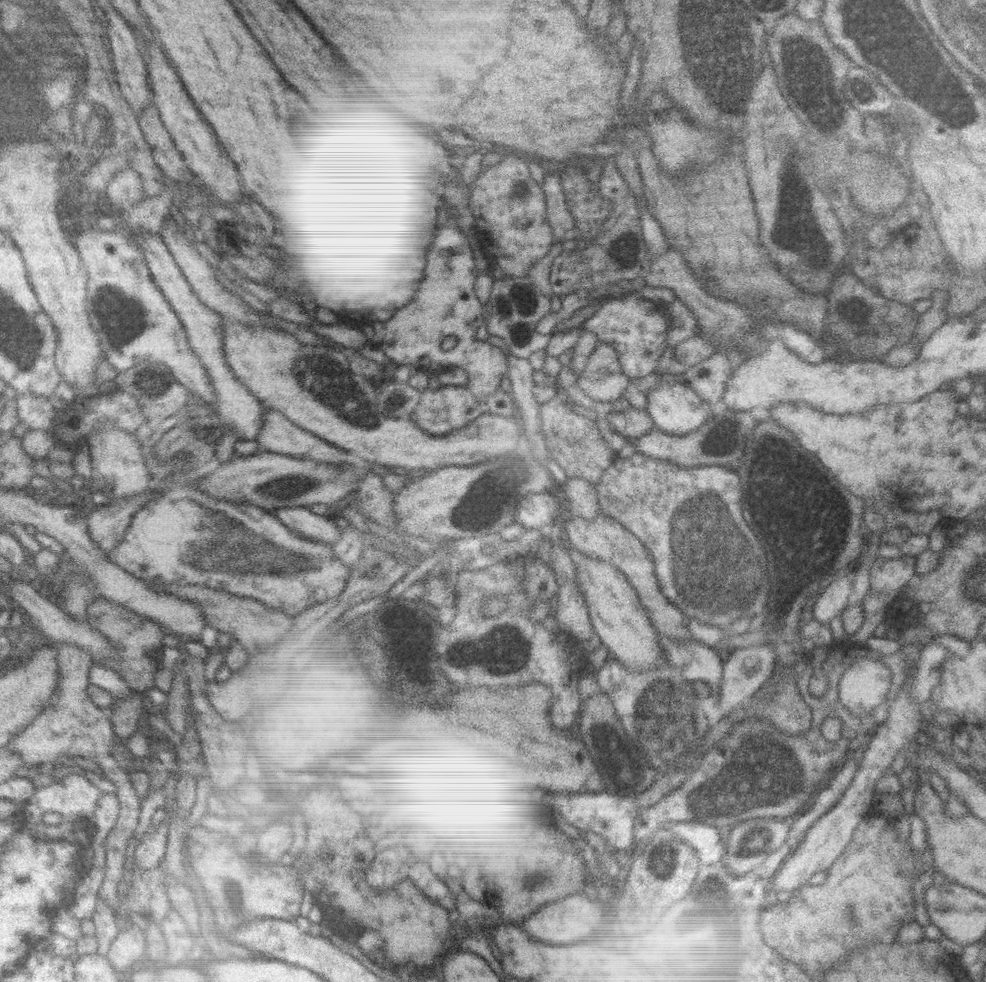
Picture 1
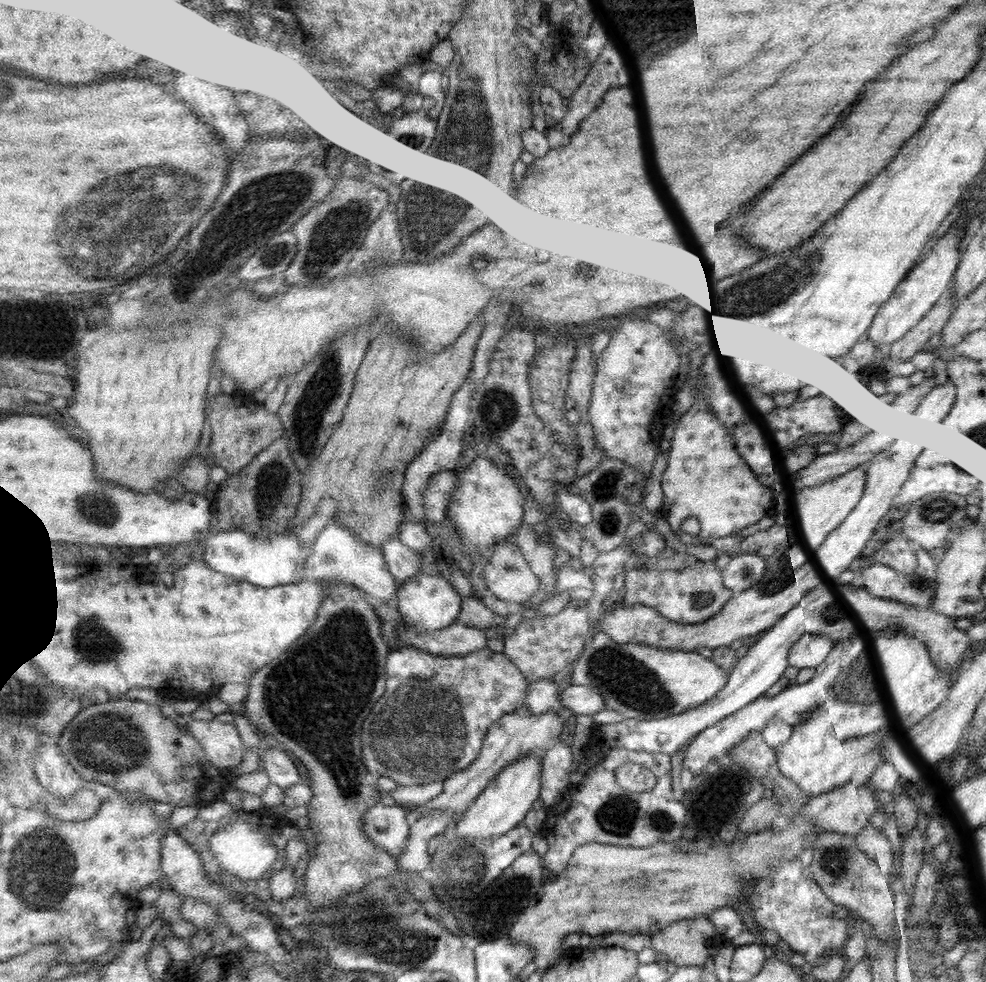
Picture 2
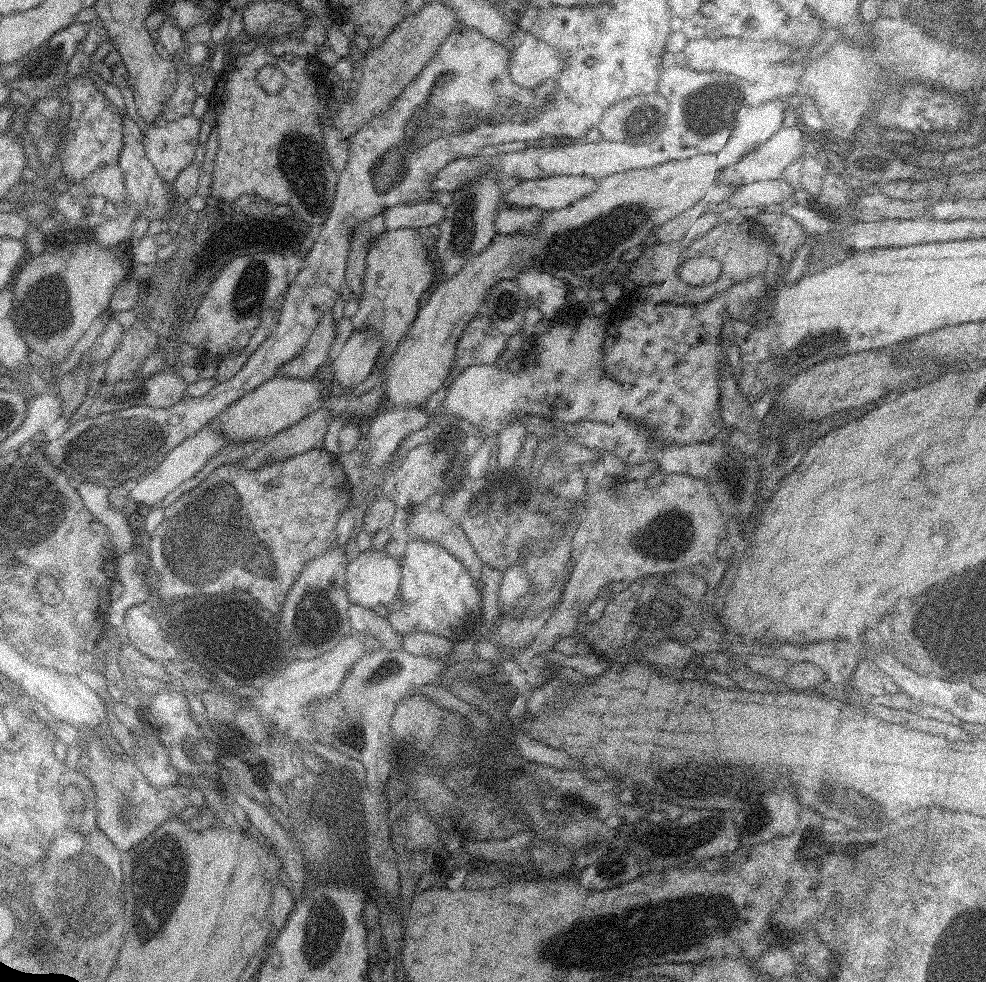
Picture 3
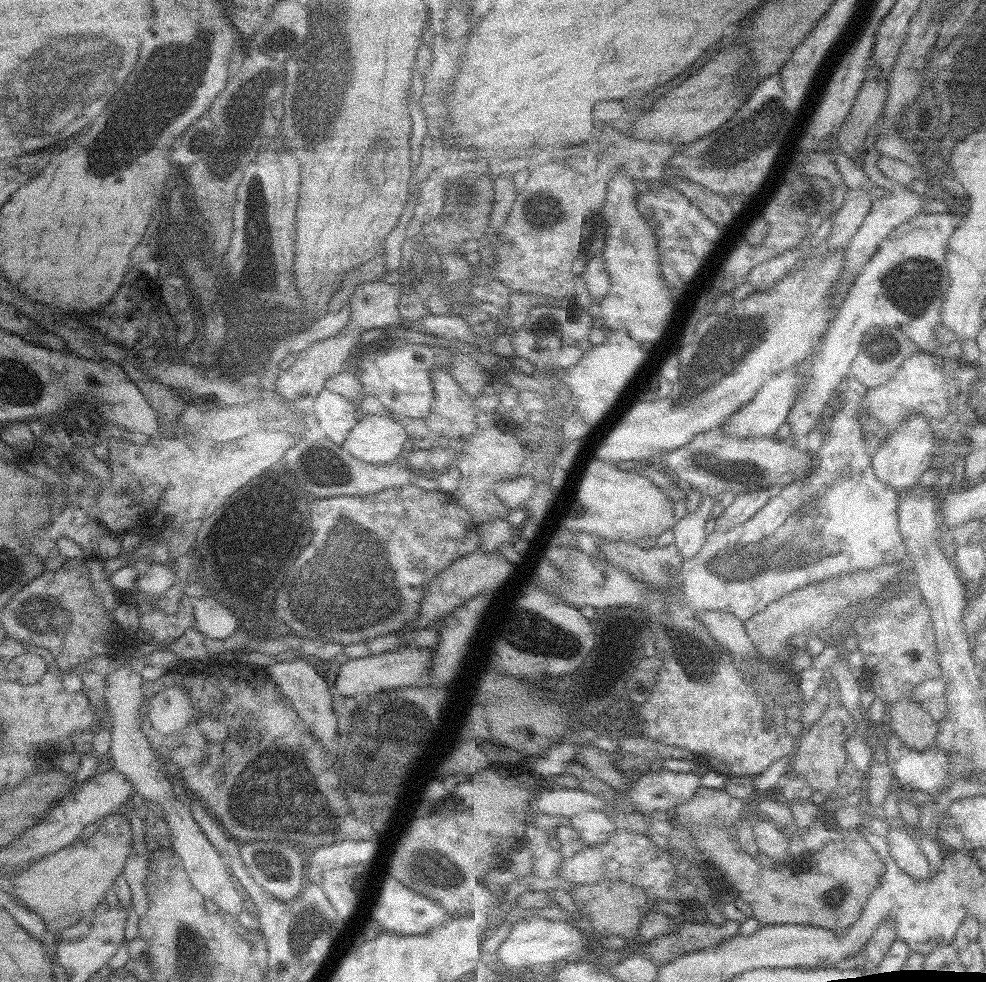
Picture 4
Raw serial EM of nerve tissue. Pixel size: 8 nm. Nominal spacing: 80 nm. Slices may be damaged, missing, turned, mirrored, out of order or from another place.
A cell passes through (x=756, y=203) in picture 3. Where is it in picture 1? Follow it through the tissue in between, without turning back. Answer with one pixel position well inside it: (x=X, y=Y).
(x=201, y=276)

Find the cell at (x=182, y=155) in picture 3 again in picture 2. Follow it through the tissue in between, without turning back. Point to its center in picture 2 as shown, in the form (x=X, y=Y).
(x=748, y=961)

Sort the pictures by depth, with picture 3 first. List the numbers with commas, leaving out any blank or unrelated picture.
3, 4, 1, 2

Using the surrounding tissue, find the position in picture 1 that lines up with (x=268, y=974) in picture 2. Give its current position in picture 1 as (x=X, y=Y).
(x=840, y=814)

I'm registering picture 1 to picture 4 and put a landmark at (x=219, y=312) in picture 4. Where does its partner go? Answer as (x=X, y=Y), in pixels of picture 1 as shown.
(x=839, y=266)

